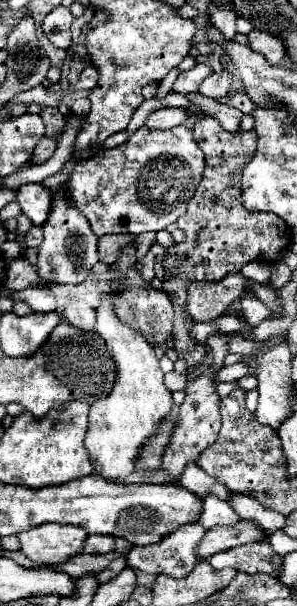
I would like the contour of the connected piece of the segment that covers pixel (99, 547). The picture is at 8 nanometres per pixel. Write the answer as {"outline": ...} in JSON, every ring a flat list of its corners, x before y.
{"outline":[[88,536,88,542,84,546,84,552,86,554,106,554,106,552,112,552,114,550,114,536]]}

